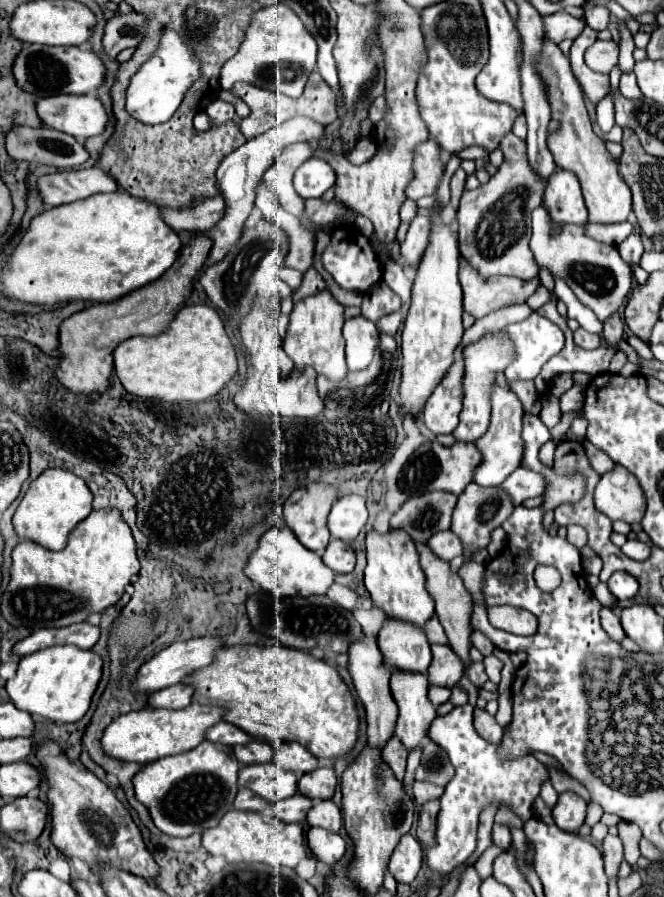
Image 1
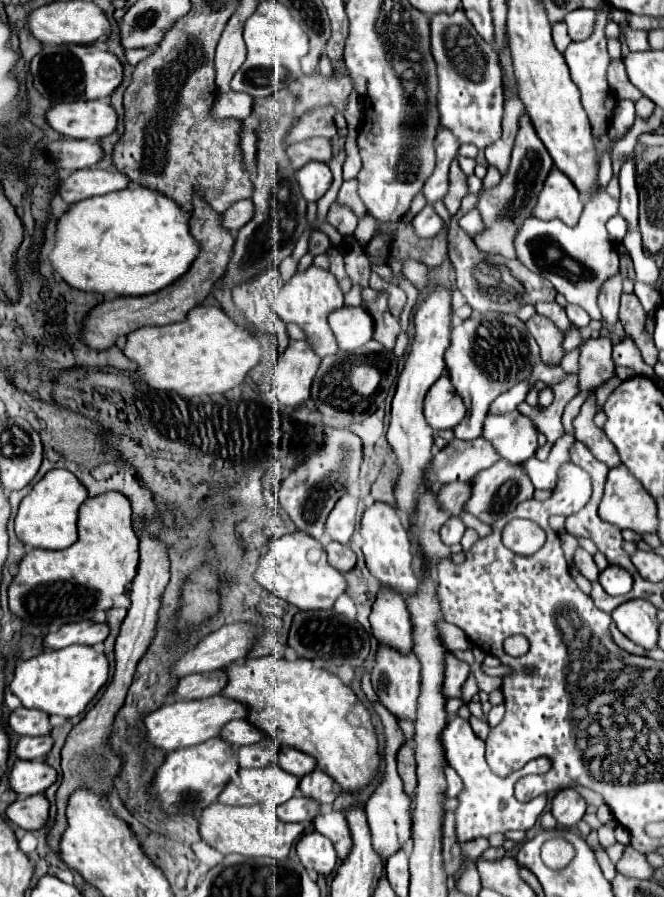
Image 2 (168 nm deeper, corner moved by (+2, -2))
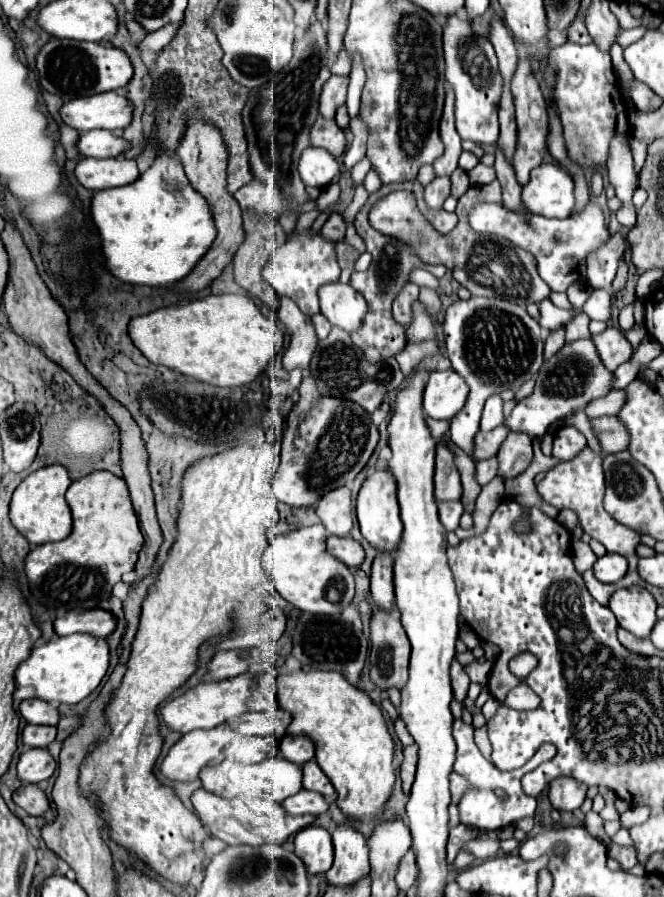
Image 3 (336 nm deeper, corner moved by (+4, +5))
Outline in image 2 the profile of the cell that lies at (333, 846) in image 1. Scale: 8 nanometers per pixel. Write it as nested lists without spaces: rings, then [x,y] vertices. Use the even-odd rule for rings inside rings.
[[[320,832],[304,834],[296,844],[296,854],[308,870],[314,870],[324,876],[328,876],[338,864],[338,856],[332,842]]]

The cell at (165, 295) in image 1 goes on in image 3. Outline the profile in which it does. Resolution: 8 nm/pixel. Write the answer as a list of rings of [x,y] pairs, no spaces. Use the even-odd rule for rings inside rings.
[[[190,121],[186,127],[186,133],[180,141],[180,147],[176,149],[176,157],[180,159],[184,173],[190,179],[192,187],[208,201],[212,217],[214,217],[214,225],[218,229],[218,235],[216,235],[212,247],[208,249],[208,253],[198,261],[198,265],[192,269],[192,273],[188,277],[184,277],[182,281],[178,281],[174,285],[174,291],[178,295],[184,295],[184,293],[202,291],[222,273],[222,269],[232,261],[238,245],[244,241],[244,229],[242,229],[242,211],[236,205],[236,199],[232,195],[228,195],[228,191],[226,191],[226,145],[222,143],[220,131],[202,121]]]

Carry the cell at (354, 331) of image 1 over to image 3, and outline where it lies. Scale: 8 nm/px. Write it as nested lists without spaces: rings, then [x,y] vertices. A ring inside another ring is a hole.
[[[336,281],[320,289],[320,313],[330,321],[330,325],[340,327],[346,333],[360,329],[366,311],[364,297],[350,285]]]

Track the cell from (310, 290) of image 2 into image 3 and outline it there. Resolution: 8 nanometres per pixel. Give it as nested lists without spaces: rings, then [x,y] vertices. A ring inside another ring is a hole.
[[[304,231],[300,235],[290,235],[282,247],[270,257],[270,263],[264,267],[264,279],[278,291],[278,295],[292,299],[302,313],[318,315],[318,289],[328,283],[336,283],[340,277],[340,265],[336,261],[334,243],[320,237],[320,233]]]

